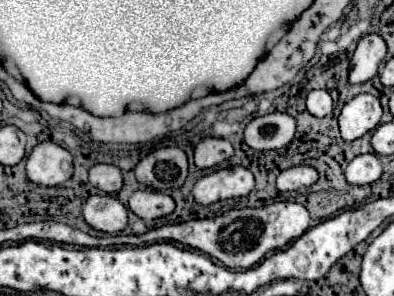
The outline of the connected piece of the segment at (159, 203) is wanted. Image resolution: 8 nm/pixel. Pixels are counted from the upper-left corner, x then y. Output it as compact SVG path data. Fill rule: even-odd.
M143 189L129 197L129 209L141 219L157 219L173 213L175 201L165 193Z

